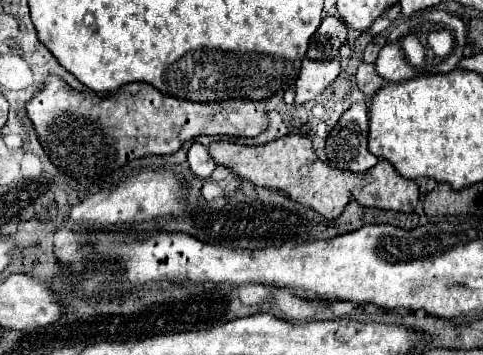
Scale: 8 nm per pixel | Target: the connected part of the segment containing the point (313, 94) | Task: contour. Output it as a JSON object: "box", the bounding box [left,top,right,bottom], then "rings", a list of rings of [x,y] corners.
{"box":[295,58,341,104],"rings":[[[305,58],[301,66],[301,74],[295,84],[295,92],[297,92],[295,102],[303,104],[309,100],[315,100],[325,90],[325,86],[329,86],[339,74],[341,74],[339,60],[315,62]]]}

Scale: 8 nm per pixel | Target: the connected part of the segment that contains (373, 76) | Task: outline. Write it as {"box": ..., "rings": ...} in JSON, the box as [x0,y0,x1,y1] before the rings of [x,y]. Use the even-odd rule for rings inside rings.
{"box":[355,62,385,96],"rings":[[[361,62],[359,64],[359,68],[357,68],[357,74],[355,74],[355,80],[357,80],[357,86],[359,86],[359,90],[367,96],[367,94],[377,94],[377,90],[385,84],[385,80],[381,80],[379,76],[377,76],[377,70],[375,70],[375,66],[373,64],[365,64],[365,62]]]}

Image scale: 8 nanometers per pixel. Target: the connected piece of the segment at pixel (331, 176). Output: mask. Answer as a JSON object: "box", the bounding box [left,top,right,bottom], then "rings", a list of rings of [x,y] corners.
{"box":[209,134,419,218],"rings":[[[287,134],[275,142],[263,146],[239,146],[229,142],[213,142],[209,146],[211,158],[225,168],[231,168],[239,178],[251,180],[257,186],[281,190],[287,198],[313,208],[323,214],[323,218],[337,218],[351,200],[357,200],[361,206],[383,208],[393,212],[413,212],[419,202],[419,188],[413,180],[403,178],[387,160],[379,160],[375,168],[355,174],[331,168],[321,162],[311,148],[311,140],[297,134]]]}

